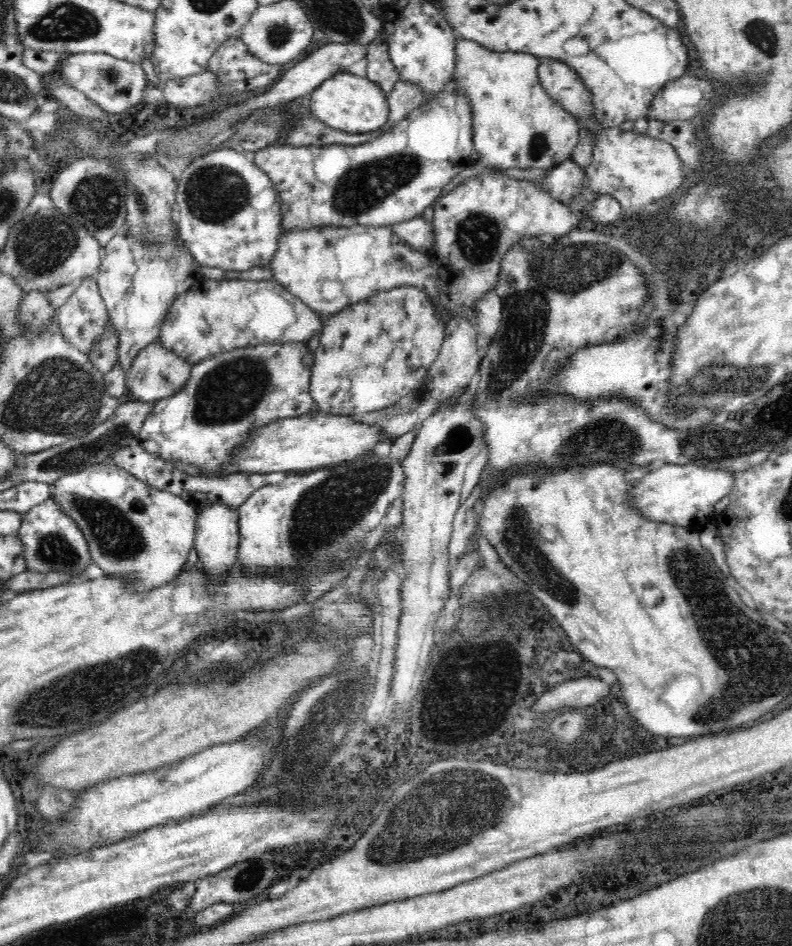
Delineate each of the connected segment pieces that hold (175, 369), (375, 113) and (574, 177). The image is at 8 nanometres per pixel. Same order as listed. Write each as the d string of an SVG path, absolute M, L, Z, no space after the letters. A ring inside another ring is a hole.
M160 341L151 342L138 352L130 370L126 373L127 397L144 402L156 402L174 396L174 393L186 386L192 367L193 365L186 362L186 359L164 348Z
M350 72L336 73L319 84L309 95L309 113L326 127L344 132L370 132L388 122L389 104L386 93L367 77L359 77Z
M571 159L549 169L546 176L538 180L537 184L541 186L544 192L550 194L554 200L568 206L572 196L582 192L584 178L586 178L584 169Z

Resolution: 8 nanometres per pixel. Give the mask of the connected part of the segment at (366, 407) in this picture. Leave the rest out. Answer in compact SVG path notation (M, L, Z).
M401 285L379 292L332 315L328 322L324 322L319 347L314 352L309 387L315 408L324 414L362 418L368 412L396 404L421 386L431 364L438 358L446 325L436 315L435 300L430 301L428 294L414 285Z

